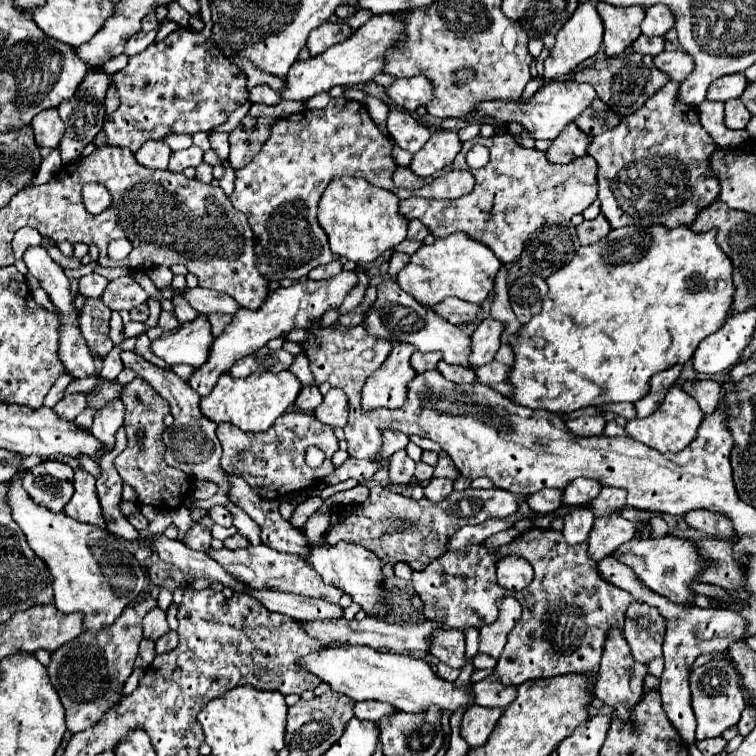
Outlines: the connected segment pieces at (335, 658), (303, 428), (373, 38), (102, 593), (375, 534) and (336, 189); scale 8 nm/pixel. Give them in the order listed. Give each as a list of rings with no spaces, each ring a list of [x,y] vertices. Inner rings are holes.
[[[327,645],[321,651],[305,655],[299,659],[299,667],[317,675],[323,683],[327,683],[333,691],[345,693],[357,701],[385,701],[401,711],[421,713],[423,709],[435,705],[439,709],[455,711],[463,705],[473,705],[471,687],[455,689],[453,683],[439,679],[431,673],[431,667],[413,655],[399,655],[399,653],[379,653],[371,647],[359,645]]]
[[[289,411],[281,415],[265,433],[243,433],[229,423],[219,423],[217,437],[223,445],[221,465],[225,473],[243,477],[263,499],[283,499],[291,493],[313,489],[319,481],[333,473],[331,457],[339,449],[333,429],[317,421],[313,415],[301,411]],[[309,445],[315,445],[325,453],[325,461],[317,469],[311,469],[303,459],[303,449]]]
[[[373,15],[363,27],[359,27],[347,41],[337,43],[335,47],[327,49],[325,53],[317,57],[309,57],[307,61],[293,63],[293,69],[289,69],[289,75],[285,77],[285,87],[279,91],[281,99],[285,101],[307,101],[313,95],[321,91],[329,91],[335,85],[357,85],[371,81],[377,73],[381,73],[385,65],[385,55],[389,51],[389,45],[393,45],[395,39],[403,37],[405,23],[401,21],[401,15]]]
[[[21,479],[9,481],[7,505],[15,523],[25,533],[29,547],[39,559],[45,561],[53,575],[55,607],[63,613],[85,613],[83,627],[89,631],[101,631],[113,623],[121,611],[137,599],[143,589],[145,571],[129,551],[127,541],[115,537],[103,527],[91,527],[67,517],[63,511],[53,513],[47,507],[37,505],[23,489]]]
[[[381,485],[371,489],[371,495],[363,503],[333,505],[329,515],[329,527],[325,531],[325,543],[337,545],[339,541],[357,543],[373,551],[383,563],[407,563],[413,571],[423,571],[437,555],[445,553],[445,543],[453,531],[465,525],[479,525],[491,517],[509,517],[517,511],[519,503],[527,497],[513,495],[503,489],[465,489],[451,491],[449,499],[441,503],[429,503],[429,499],[411,499],[405,495],[389,493]]]
[[[337,177],[327,185],[319,201],[317,221],[327,233],[331,251],[353,263],[375,261],[407,235],[407,219],[399,215],[399,199],[391,191],[379,189],[359,177]]]

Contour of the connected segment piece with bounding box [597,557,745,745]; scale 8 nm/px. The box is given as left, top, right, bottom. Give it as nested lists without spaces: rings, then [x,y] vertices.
[[[613,557],[601,559],[601,563],[597,563],[597,571],[601,571],[601,577],[607,583],[613,583],[615,587],[629,591],[635,597],[635,601],[641,601],[649,607],[659,609],[659,613],[665,617],[665,621],[667,621],[667,631],[665,631],[665,639],[663,639],[665,669],[661,675],[659,693],[661,693],[661,701],[663,701],[663,711],[667,713],[671,725],[679,731],[679,735],[689,745],[693,745],[695,743],[695,715],[691,709],[691,691],[689,691],[689,683],[687,683],[691,665],[695,663],[697,657],[701,657],[705,653],[713,653],[713,651],[725,651],[733,641],[743,639],[745,637],[743,617],[733,609],[713,609],[713,607],[701,609],[701,607],[681,607],[677,603],[669,603],[669,599],[665,599],[663,595],[657,595],[655,591],[645,587],[627,565],[619,563]]]

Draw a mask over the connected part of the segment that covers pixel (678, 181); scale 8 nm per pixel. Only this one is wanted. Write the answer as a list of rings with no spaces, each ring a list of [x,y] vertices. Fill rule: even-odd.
[[[669,81],[657,95],[621,123],[591,139],[587,155],[597,161],[597,183],[601,213],[609,219],[611,227],[639,225],[649,227],[661,223],[665,227],[691,225],[697,213],[709,207],[719,197],[719,183],[709,167],[709,155],[715,151],[715,141],[701,127],[695,107],[677,103],[679,83]],[[677,161],[681,167],[677,167]],[[667,183],[677,189],[675,201],[663,197]]]

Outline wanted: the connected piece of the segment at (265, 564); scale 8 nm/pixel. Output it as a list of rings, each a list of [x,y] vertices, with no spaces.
[[[257,545],[257,547],[247,547],[247,549],[207,549],[207,555],[211,555],[219,565],[223,565],[233,577],[241,579],[243,583],[247,583],[253,589],[277,589],[277,591],[289,591],[295,595],[303,595],[303,597],[315,597],[315,599],[325,599],[329,603],[337,603],[341,599],[341,591],[335,585],[327,585],[323,583],[323,579],[313,571],[313,567],[309,567],[309,563],[305,563],[305,559],[301,559],[299,555],[289,555],[289,553],[281,553],[281,551],[273,551],[271,547],[265,545]]]

